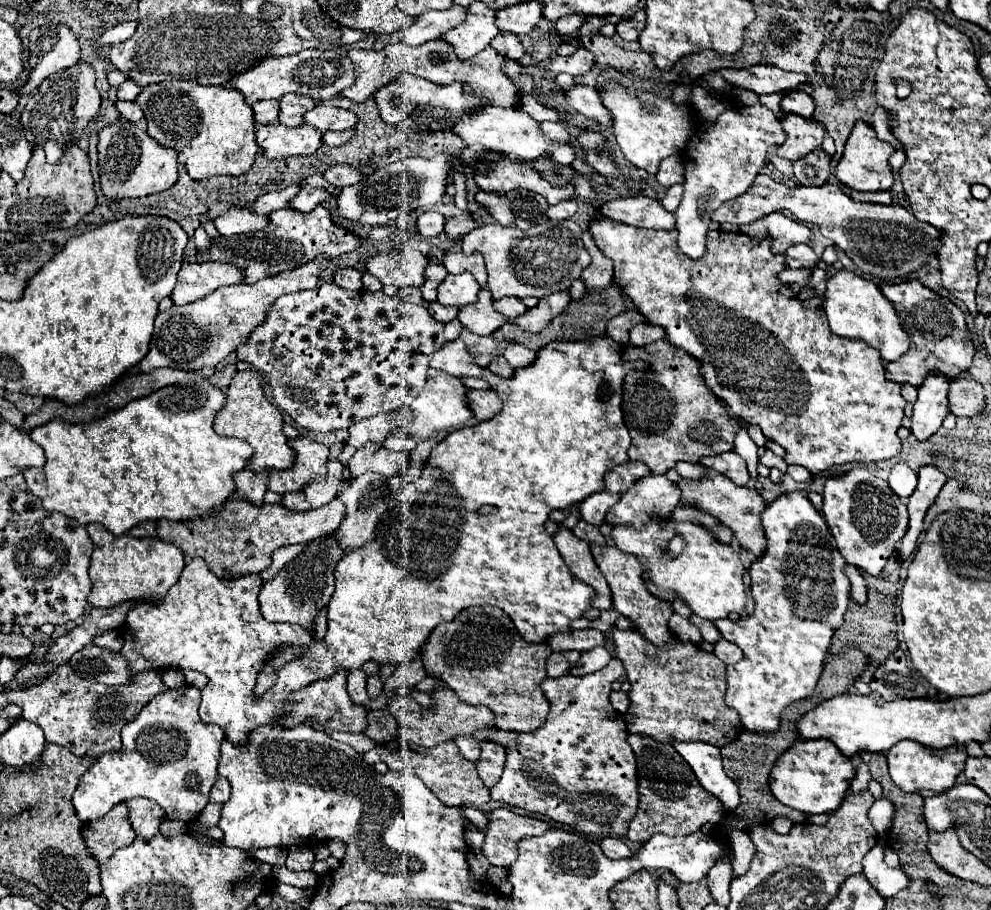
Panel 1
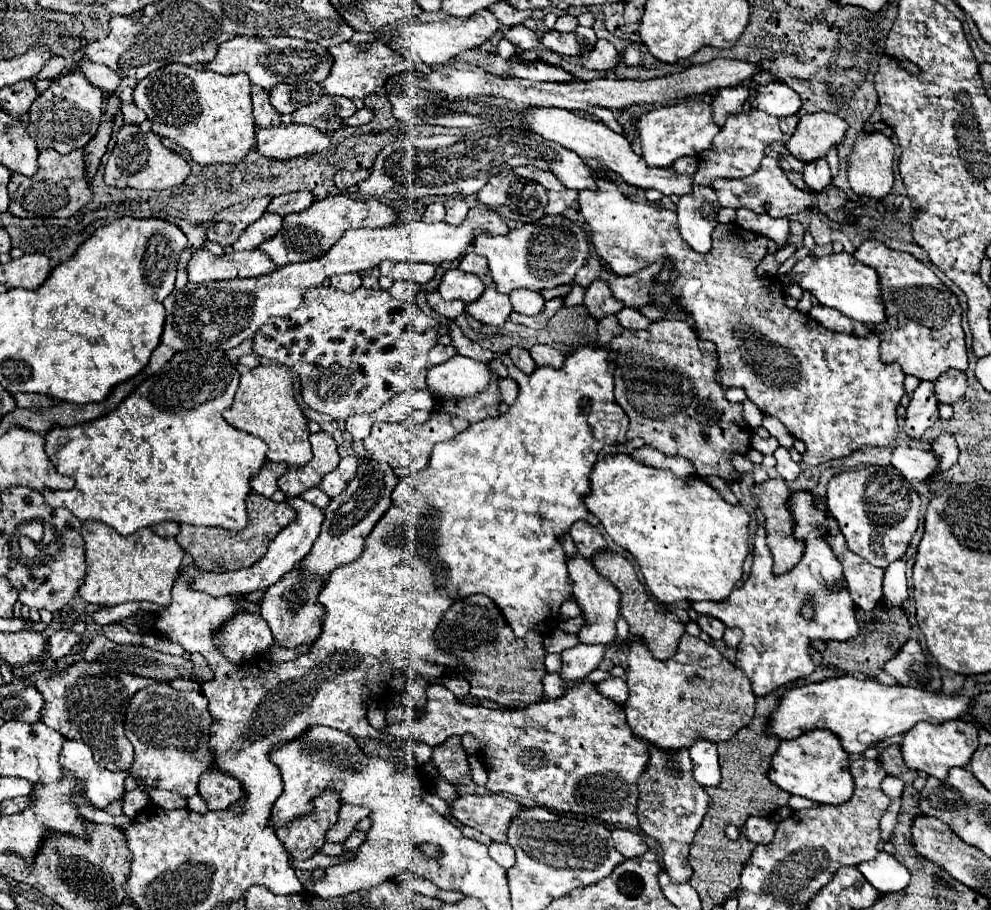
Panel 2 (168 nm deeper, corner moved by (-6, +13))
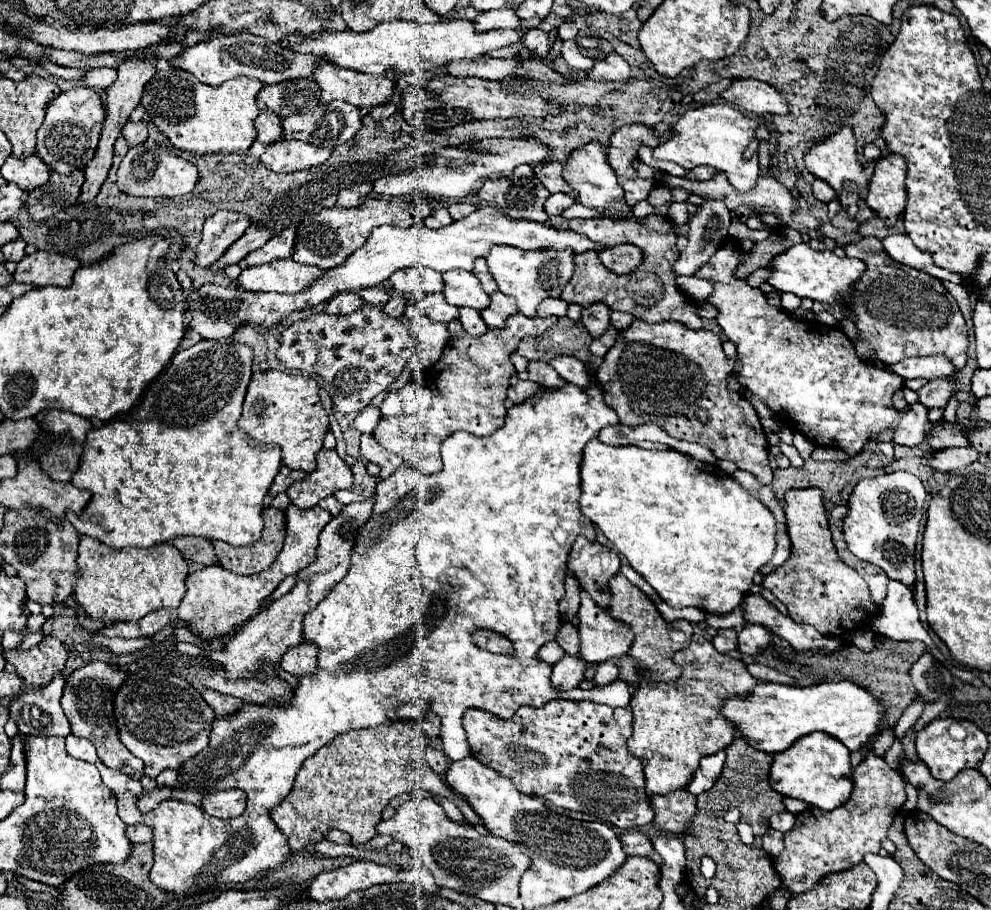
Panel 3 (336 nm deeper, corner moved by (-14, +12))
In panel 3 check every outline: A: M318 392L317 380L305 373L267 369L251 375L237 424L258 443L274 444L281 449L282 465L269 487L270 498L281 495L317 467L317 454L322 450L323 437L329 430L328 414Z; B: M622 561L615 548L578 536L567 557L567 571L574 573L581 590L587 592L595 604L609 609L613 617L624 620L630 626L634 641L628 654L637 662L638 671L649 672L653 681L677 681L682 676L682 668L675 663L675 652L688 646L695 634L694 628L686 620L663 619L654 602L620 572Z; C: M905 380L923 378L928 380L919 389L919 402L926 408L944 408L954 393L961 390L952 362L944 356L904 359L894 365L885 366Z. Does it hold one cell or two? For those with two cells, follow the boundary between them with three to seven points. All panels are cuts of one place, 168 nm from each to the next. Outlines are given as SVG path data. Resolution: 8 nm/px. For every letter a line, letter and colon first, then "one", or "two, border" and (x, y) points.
A: two, border (282, 464), (302, 470), (306, 474)
B: two, border (619, 572), (616, 572), (608, 581), (610, 592), (609, 608)
C: two, border (955, 376), (942, 376), (928, 380)

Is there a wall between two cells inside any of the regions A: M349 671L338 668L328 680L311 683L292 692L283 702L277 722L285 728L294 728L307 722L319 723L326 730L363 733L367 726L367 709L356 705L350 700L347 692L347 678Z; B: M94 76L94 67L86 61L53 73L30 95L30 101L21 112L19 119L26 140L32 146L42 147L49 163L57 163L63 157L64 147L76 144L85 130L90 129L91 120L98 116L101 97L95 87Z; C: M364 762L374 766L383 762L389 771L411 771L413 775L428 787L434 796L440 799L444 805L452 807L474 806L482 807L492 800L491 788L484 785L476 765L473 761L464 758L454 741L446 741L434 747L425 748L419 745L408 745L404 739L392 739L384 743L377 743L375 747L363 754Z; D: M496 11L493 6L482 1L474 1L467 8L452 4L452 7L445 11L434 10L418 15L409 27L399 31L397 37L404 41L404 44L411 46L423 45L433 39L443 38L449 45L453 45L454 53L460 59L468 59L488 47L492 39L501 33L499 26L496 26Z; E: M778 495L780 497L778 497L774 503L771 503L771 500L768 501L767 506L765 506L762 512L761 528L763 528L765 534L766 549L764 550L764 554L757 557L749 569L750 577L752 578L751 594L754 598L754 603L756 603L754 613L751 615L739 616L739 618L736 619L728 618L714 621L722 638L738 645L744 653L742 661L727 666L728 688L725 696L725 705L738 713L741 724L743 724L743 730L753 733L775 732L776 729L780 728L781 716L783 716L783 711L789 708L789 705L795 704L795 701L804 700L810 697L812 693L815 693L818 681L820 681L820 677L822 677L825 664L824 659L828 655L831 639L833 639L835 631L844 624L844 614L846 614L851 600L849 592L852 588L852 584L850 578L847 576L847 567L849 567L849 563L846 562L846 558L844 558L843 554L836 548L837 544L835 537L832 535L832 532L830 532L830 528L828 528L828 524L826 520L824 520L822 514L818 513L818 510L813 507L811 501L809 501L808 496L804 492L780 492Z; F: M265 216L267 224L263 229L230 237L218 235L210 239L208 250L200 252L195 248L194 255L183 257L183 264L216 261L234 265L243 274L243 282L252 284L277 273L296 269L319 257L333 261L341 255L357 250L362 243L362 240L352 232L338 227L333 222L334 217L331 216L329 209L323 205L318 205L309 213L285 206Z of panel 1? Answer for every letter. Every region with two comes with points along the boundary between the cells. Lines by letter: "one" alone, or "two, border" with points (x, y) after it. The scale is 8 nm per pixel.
A: one
B: one
C: one
D: two, border (467, 8), (463, 21), (450, 28), (441, 37)
E: one
F: one

